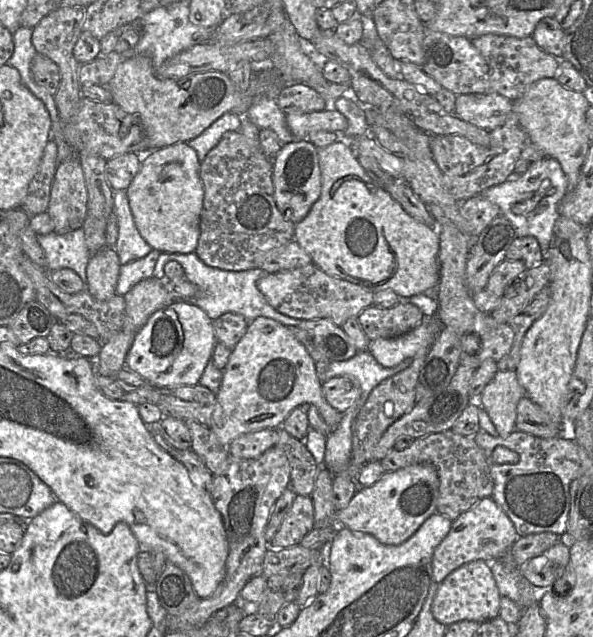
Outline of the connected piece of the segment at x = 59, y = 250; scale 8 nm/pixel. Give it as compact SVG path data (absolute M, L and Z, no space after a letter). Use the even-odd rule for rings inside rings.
M82 227L63 235L55 232L37 235L37 241L45 254L47 272L63 268L72 269L87 287L86 269L91 254L86 246Z

